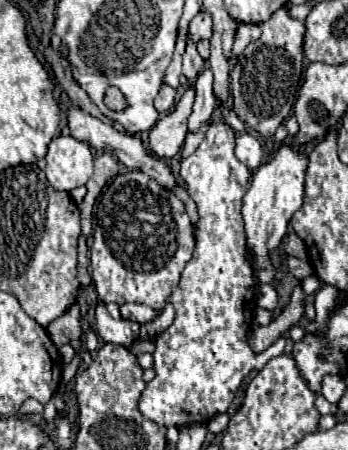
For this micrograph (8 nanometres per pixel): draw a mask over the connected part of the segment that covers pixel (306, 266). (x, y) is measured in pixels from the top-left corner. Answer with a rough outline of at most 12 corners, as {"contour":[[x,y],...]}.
{"contour":[[288,256],[290,272],[298,280],[312,274],[312,266],[306,260]]}

